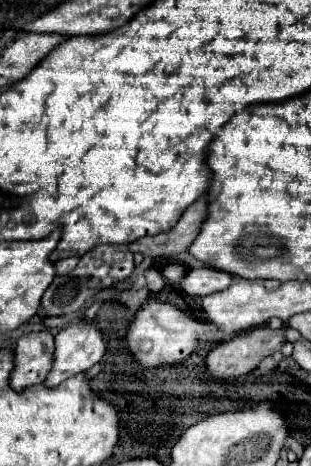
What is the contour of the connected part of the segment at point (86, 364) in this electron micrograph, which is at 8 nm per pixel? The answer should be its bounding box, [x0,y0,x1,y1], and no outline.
[45,320,105,386]

